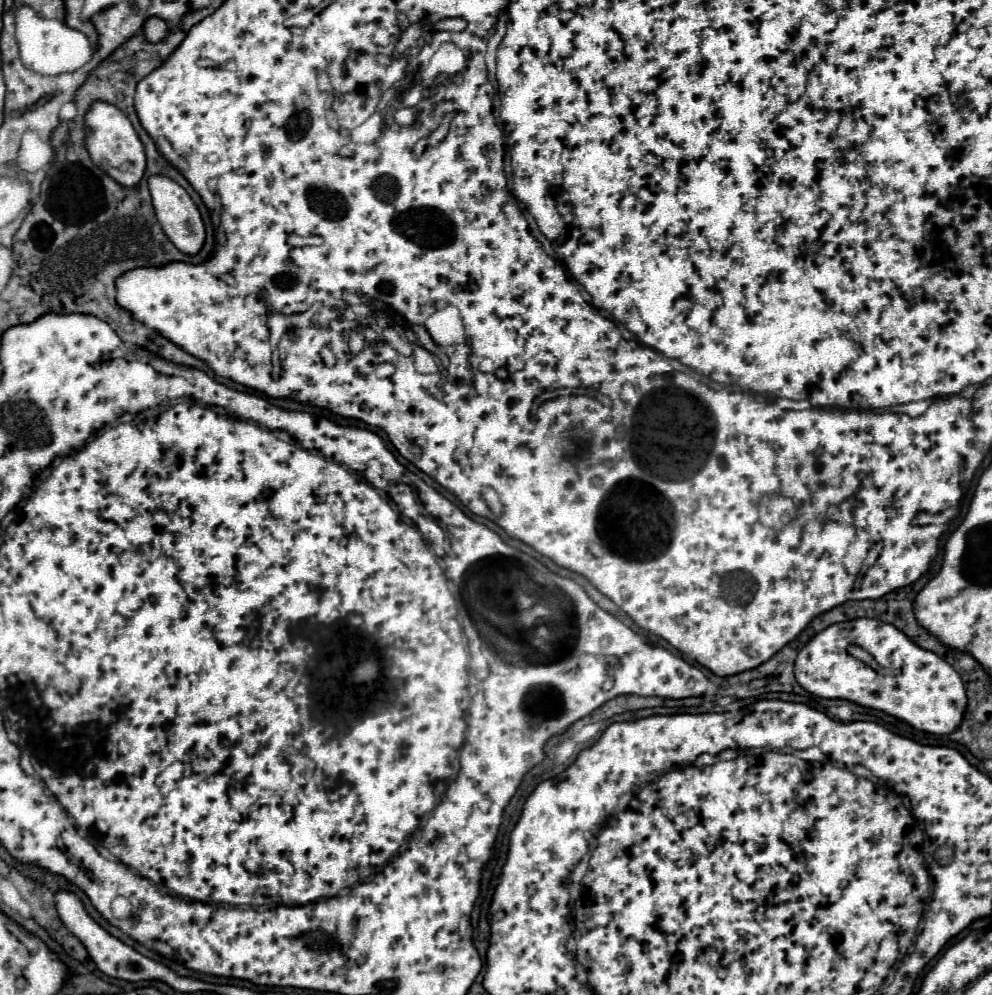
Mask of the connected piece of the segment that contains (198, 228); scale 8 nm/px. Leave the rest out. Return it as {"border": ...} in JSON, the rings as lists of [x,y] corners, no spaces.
{"border":[[[152,175],[148,179],[148,189],[152,195],[152,205],[156,211],[156,219],[160,219],[160,225],[164,227],[164,233],[168,235],[168,239],[172,239],[172,243],[176,243],[176,247],[188,255],[194,255],[202,249],[204,245],[204,223],[200,217],[200,211],[196,209],[194,201],[190,199],[190,195],[172,179],[164,177],[164,175]]]}

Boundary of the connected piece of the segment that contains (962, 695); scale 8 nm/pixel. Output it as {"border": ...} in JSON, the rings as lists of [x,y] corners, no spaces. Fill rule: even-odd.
{"border":[[[852,619],[818,633],[796,657],[796,681],[808,693],[824,699],[846,699],[870,709],[884,711],[918,731],[948,735],[958,729],[966,711],[966,689],[960,675],[942,657],[918,647],[902,631],[878,619]]]}

